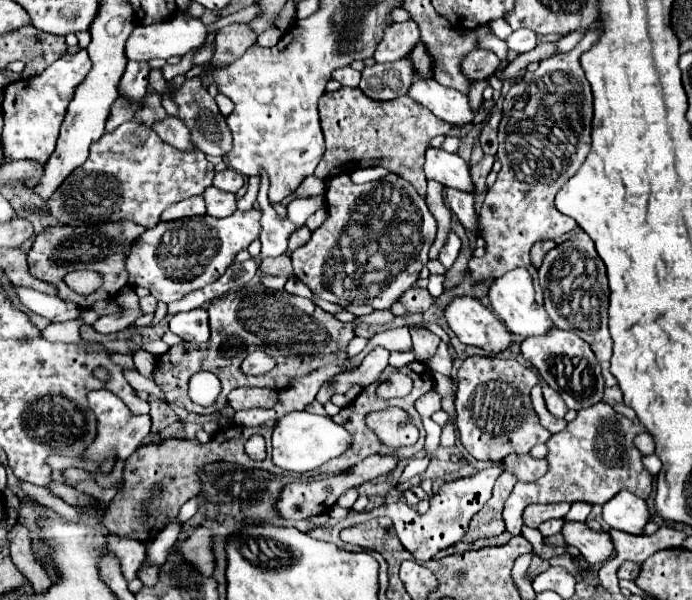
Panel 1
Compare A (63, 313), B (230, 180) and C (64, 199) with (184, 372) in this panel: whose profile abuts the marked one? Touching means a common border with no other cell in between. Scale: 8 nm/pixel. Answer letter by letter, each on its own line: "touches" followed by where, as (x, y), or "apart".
A: apart
B: apart
C: apart

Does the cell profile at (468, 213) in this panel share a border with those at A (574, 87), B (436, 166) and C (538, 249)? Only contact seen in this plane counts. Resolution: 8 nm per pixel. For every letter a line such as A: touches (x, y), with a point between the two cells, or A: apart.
A: touches (478, 225)
B: touches (458, 189)
C: apart

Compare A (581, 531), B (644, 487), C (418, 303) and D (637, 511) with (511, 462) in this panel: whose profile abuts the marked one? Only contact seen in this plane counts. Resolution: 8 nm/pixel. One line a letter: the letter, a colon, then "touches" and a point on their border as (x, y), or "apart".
A: apart
B: touches (537, 478)
C: apart
D: apart

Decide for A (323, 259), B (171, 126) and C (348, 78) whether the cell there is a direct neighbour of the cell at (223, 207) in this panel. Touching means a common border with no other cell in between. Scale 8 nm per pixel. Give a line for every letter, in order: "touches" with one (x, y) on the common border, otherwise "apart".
A: apart
B: apart
C: apart

